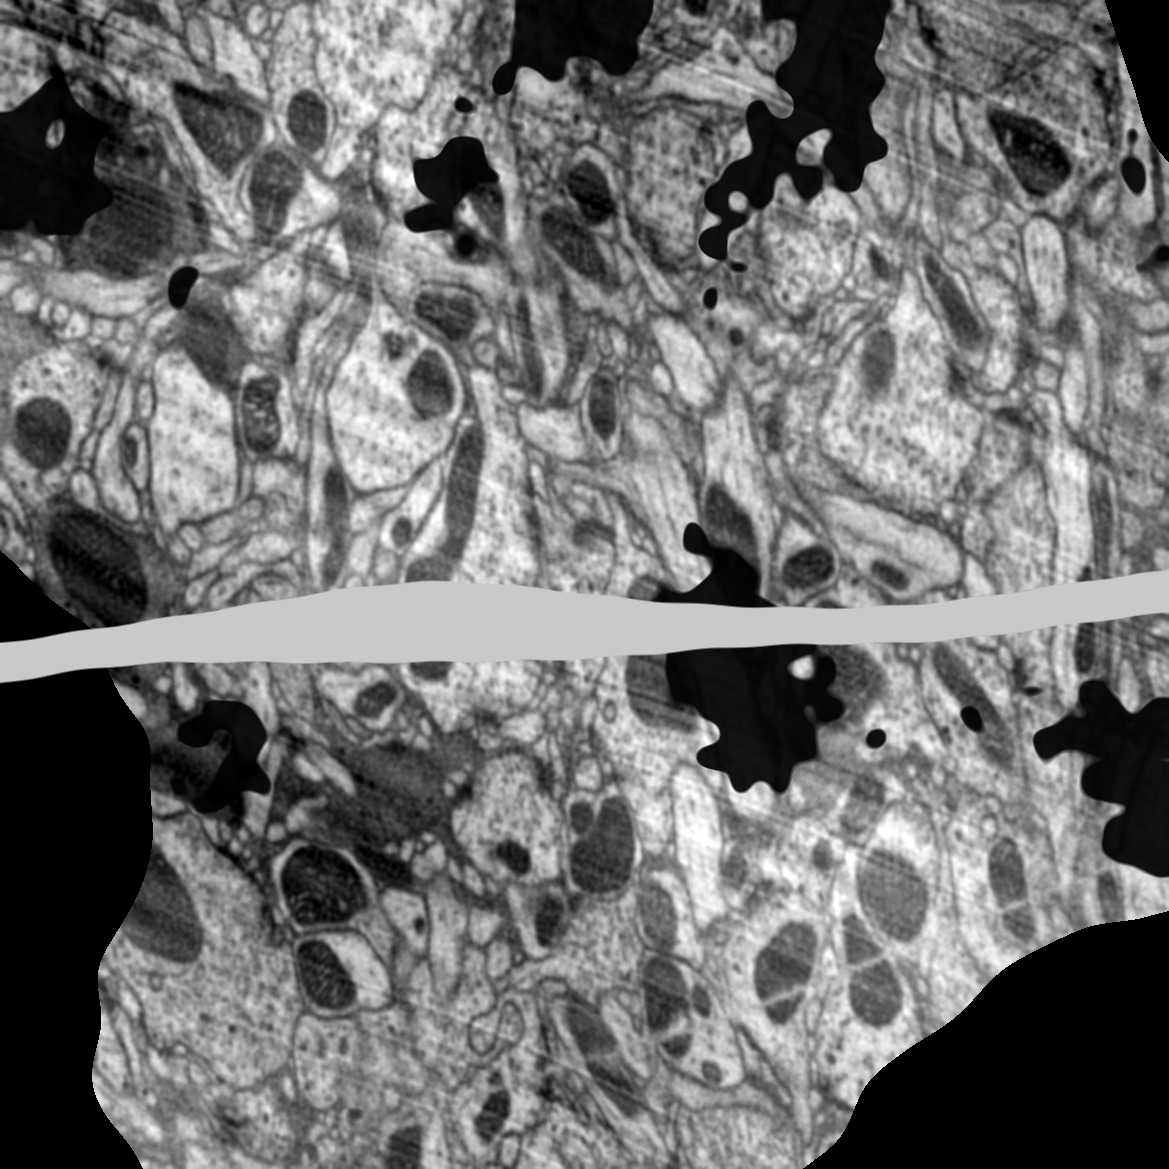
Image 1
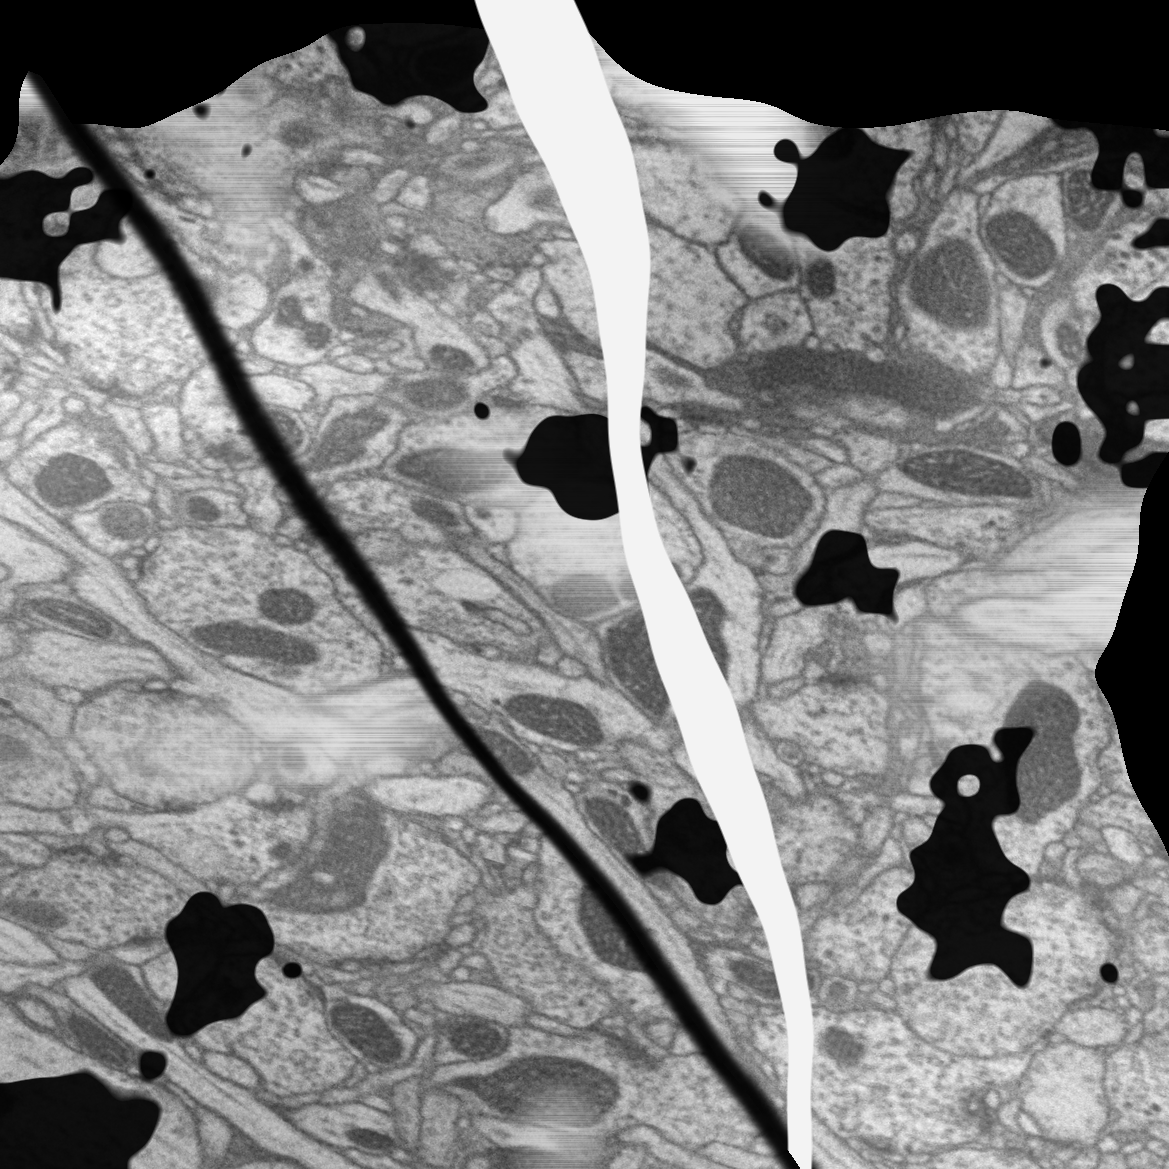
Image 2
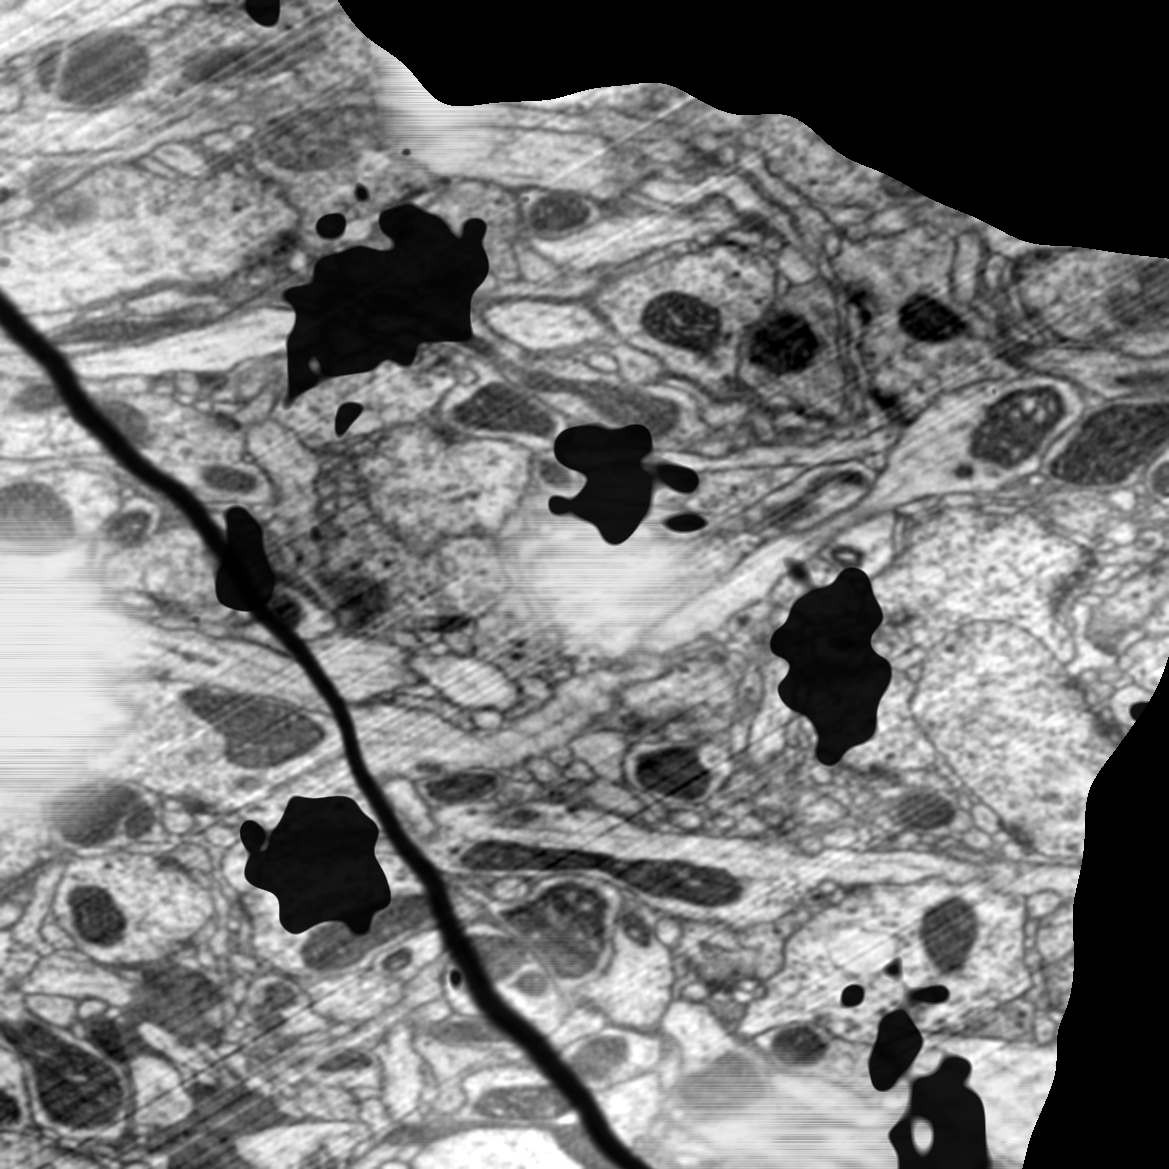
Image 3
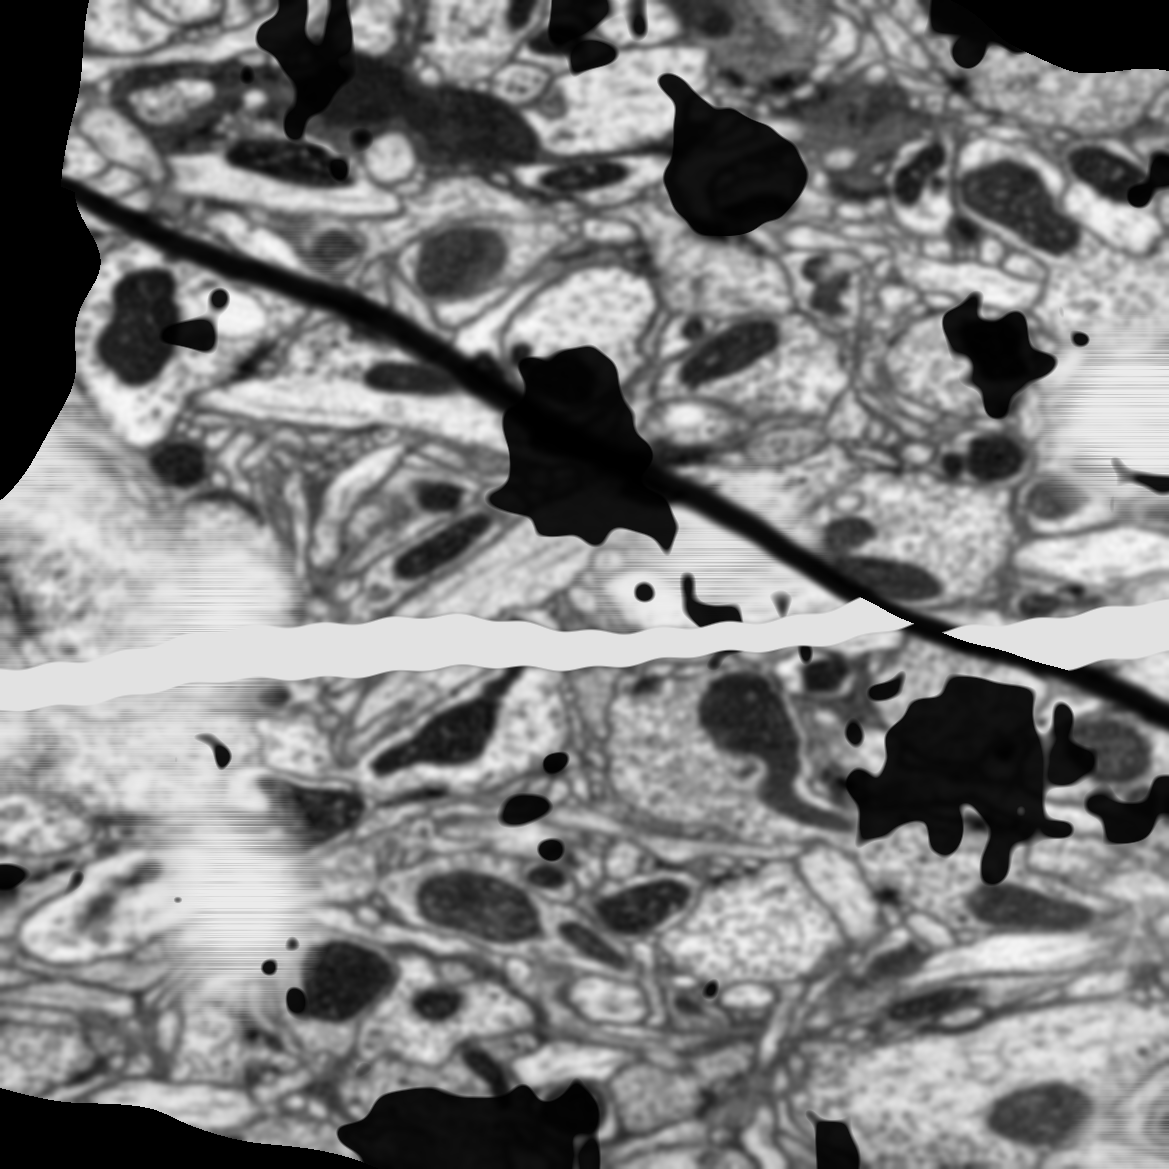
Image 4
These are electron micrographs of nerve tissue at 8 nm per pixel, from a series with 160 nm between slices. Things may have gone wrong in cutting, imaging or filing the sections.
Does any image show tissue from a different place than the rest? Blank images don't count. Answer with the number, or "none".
none

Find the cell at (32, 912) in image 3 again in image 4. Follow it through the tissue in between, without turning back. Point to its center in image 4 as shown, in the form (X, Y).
(1028, 406)

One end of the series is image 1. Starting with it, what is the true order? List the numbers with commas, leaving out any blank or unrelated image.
1, 3, 4, 2

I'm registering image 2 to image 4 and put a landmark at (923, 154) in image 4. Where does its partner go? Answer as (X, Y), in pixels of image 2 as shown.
(313, 275)

